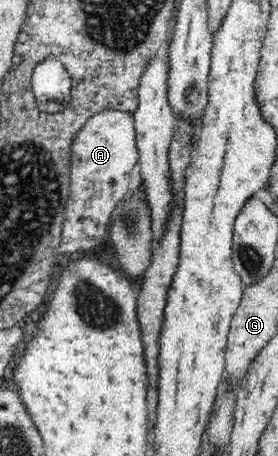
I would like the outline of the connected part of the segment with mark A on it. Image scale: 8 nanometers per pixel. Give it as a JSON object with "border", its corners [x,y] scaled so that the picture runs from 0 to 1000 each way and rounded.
{"border":[[[428,241],[345,248],[273,294],[252,360],[252,430],[241,439],[219,531],[205,553],[252,559],[338,546],[388,515],[396,482],[424,445],[446,439],[475,399],[475,368],[500,333],[478,252]]]}

